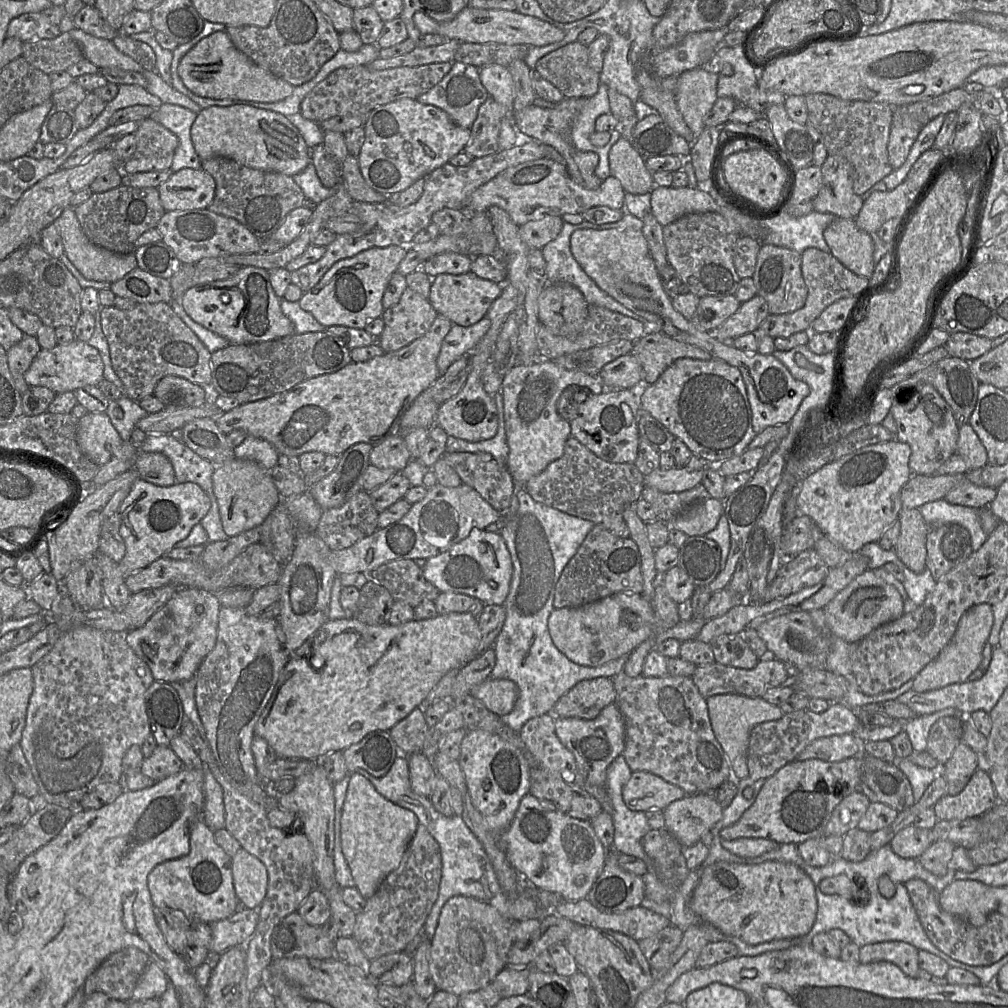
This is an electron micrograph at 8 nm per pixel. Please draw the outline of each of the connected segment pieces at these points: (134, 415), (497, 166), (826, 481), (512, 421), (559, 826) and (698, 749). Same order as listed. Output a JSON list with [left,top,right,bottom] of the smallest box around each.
[[105,395,148,441],[291,136,548,292],[796,439,913,554],[501,359,606,488],[499,792,607,901],[613,672,731,794]]

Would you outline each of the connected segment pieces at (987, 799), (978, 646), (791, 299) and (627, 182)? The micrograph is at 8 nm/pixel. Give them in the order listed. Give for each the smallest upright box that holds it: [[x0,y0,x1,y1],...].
[[933,768,998,820],[912,604,994,692],[752,243,808,314],[608,137,655,195]]

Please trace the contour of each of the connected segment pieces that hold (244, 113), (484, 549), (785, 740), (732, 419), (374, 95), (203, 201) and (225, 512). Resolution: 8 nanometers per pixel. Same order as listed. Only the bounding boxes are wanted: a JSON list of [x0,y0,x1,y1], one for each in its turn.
[[191,104,310,176],[423,529,513,606],[747,702,861,781],[638,358,757,465],[300,62,452,123],[158,168,215,212],[212,457,281,537]]

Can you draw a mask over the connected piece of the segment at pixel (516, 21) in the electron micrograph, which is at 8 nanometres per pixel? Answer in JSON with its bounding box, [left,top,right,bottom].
[413,6,565,47]

